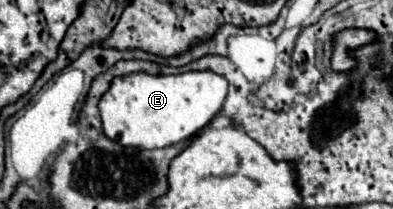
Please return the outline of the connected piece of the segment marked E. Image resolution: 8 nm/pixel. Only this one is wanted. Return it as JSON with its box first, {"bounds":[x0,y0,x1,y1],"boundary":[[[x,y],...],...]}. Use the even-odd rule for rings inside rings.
{"bounds":[98,72,228,148],"boundary":[[[144,72],[118,76],[112,80],[110,90],[102,96],[98,108],[102,114],[102,128],[110,140],[118,140],[122,146],[134,148],[164,148],[198,134],[221,109],[228,90],[224,76],[214,72],[184,72],[178,76],[150,76]]]}

